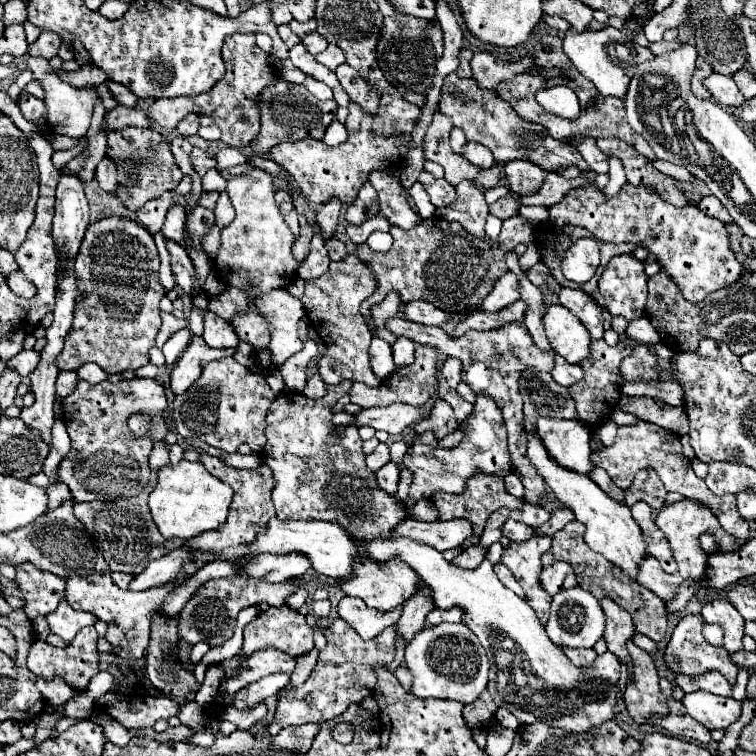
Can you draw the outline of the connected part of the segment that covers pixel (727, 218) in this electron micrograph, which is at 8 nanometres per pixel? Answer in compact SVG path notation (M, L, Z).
M710 195L710 197L702 197L702 201L698 203L698 207L700 207L706 215L716 217L716 219L720 219L724 224L734 223L730 213L726 213L726 207L724 207L716 197L712 197L712 195Z

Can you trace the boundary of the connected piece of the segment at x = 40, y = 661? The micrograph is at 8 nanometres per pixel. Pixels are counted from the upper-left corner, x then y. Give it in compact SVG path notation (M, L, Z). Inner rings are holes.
M94 627L80 629L68 647L52 647L46 641L34 641L34 645L30 647L30 655L28 655L26 665L36 677L44 677L44 679L62 677L74 691L82 693L82 691L86 691L90 679L100 671L98 669L98 665L100 665L98 655L100 653L96 649L96 641L98 641L98 633Z

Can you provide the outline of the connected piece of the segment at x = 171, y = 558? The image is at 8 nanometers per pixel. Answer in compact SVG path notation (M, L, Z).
M186 543L180 549L150 561L148 567L132 579L128 589L146 591L152 585L164 585L166 581L174 581L174 577L180 577L180 573L190 573L190 549L186 549Z

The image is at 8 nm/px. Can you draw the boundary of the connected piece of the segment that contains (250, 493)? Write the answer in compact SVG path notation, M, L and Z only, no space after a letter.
M200 453L200 461L212 475L216 475L220 481L228 483L234 489L234 499L230 503L232 509L228 511L226 525L222 529L206 531L206 533L190 539L188 545L192 549L198 549L198 551L204 551L204 549L222 551L222 549L228 549L228 547L240 547L240 545L254 543L256 535L264 533L266 527L268 527L268 521L276 515L272 499L270 499L270 491L274 487L274 477L270 473L270 467L268 465L260 465L256 469L236 469L236 467L226 465L222 459L208 455L208 453Z

